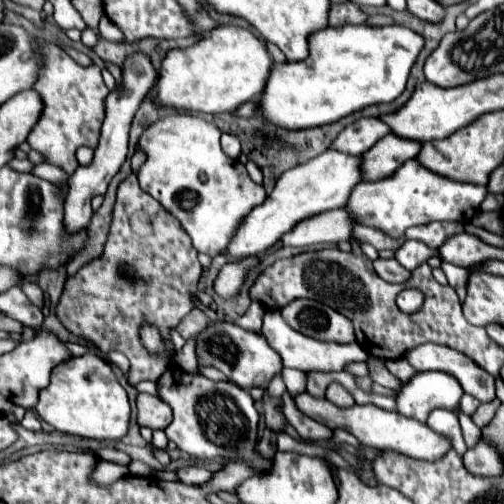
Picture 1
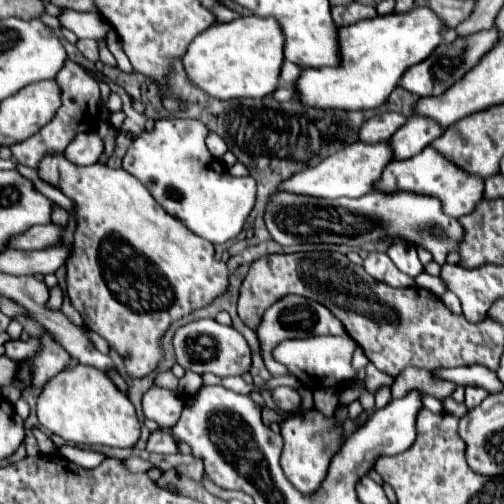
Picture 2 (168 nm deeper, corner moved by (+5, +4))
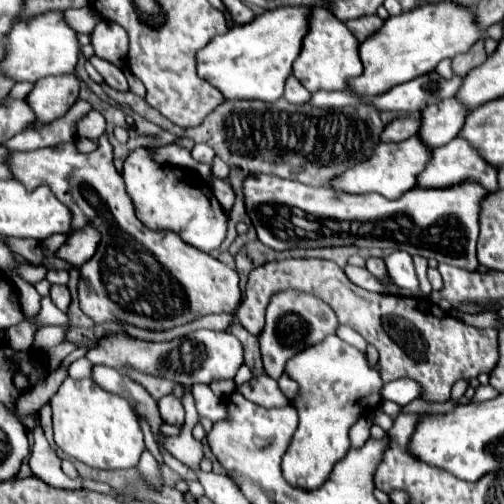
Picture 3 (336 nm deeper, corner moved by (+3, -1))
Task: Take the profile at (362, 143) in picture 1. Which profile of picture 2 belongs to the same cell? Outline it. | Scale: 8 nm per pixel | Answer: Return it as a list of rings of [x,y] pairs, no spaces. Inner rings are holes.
[[[382,113],[368,119],[360,129],[360,141],[364,143],[380,143],[390,141],[390,137],[406,123],[402,113]]]

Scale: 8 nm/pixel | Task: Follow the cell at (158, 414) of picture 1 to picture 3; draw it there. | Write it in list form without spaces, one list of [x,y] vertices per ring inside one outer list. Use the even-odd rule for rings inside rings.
[[[172,394],[162,396],[158,400],[158,410],[160,410],[162,422],[172,424],[172,426],[182,426],[184,424],[184,408],[182,408],[180,398],[176,398]]]

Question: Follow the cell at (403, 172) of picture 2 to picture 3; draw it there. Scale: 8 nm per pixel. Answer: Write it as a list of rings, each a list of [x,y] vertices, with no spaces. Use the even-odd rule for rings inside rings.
[[[454,138],[446,146],[432,150],[430,162],[422,170],[422,174],[418,174],[418,178],[416,178],[416,188],[450,188],[450,186],[456,186],[460,182],[472,180],[472,182],[476,182],[480,186],[486,186],[488,192],[494,192],[494,190],[498,190],[496,174],[498,174],[498,170],[494,166],[490,166],[488,162],[484,162],[478,156],[478,152],[466,140]]]

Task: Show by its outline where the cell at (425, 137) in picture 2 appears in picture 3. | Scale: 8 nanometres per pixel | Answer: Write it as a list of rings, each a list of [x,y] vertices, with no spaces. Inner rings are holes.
[[[456,98],[440,102],[438,106],[426,106],[422,110],[418,138],[428,148],[444,146],[452,138],[458,136],[458,132],[462,128],[462,122],[466,120],[466,114],[468,112],[464,110],[462,104],[456,102]]]

